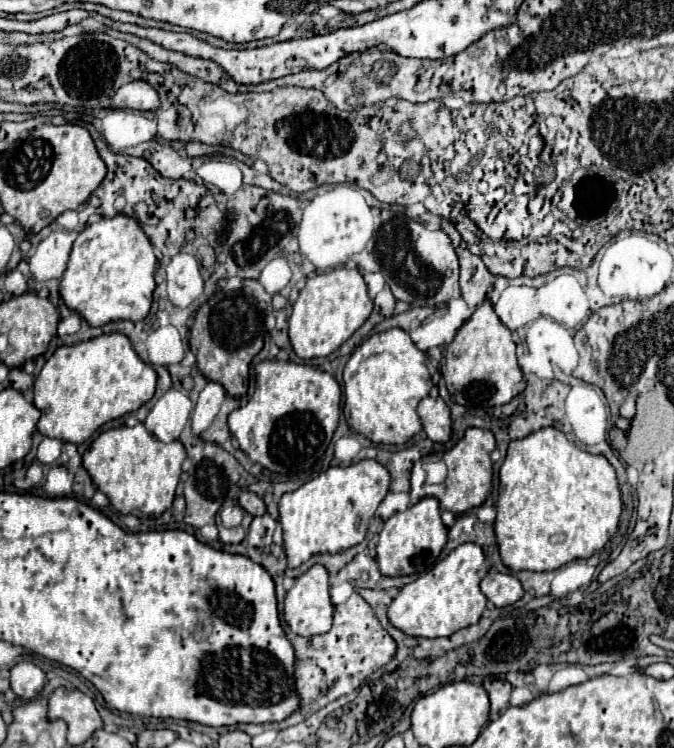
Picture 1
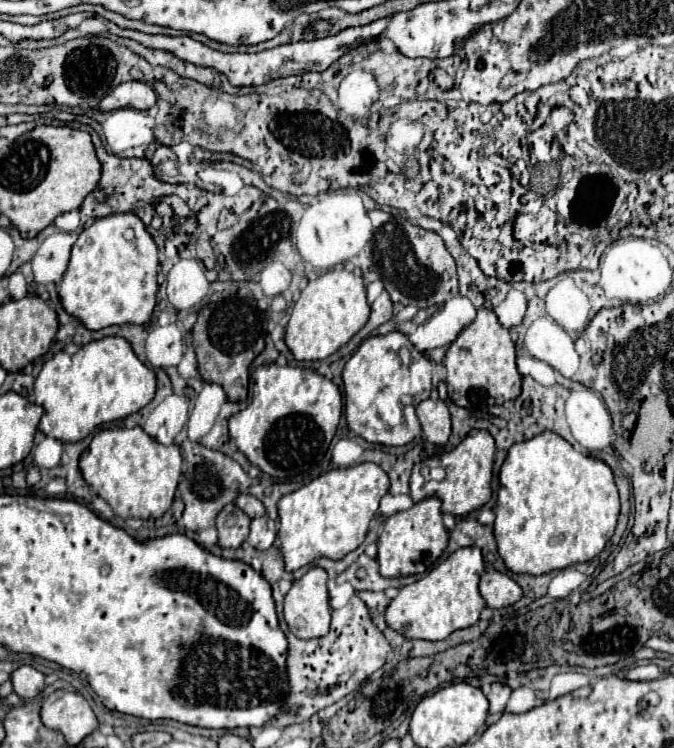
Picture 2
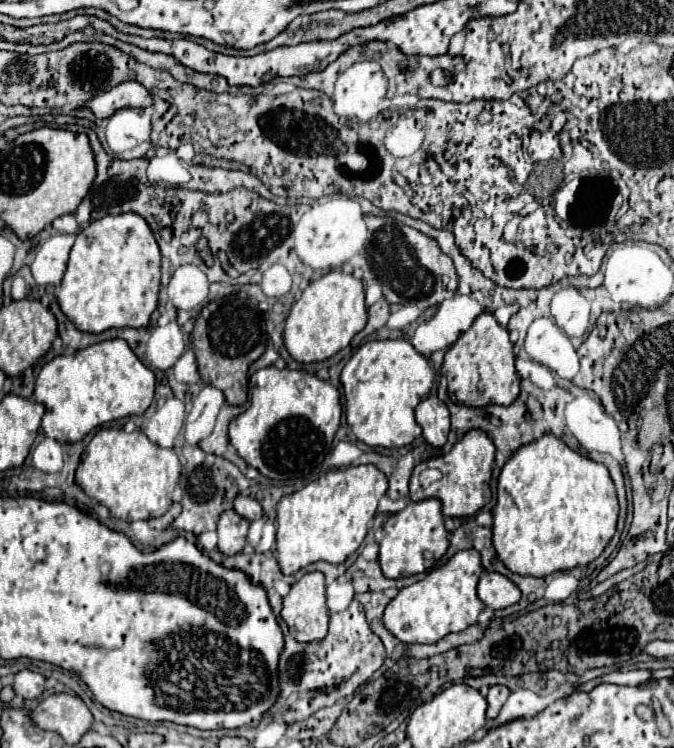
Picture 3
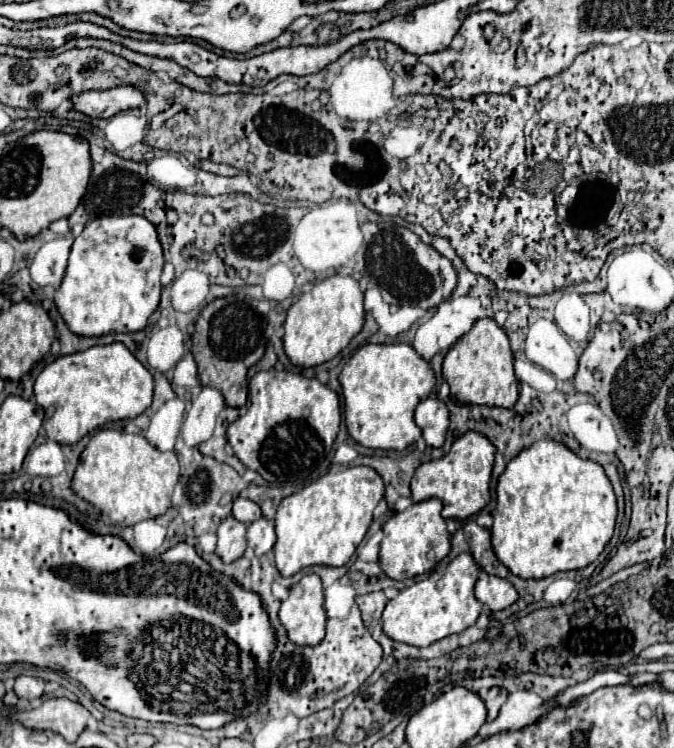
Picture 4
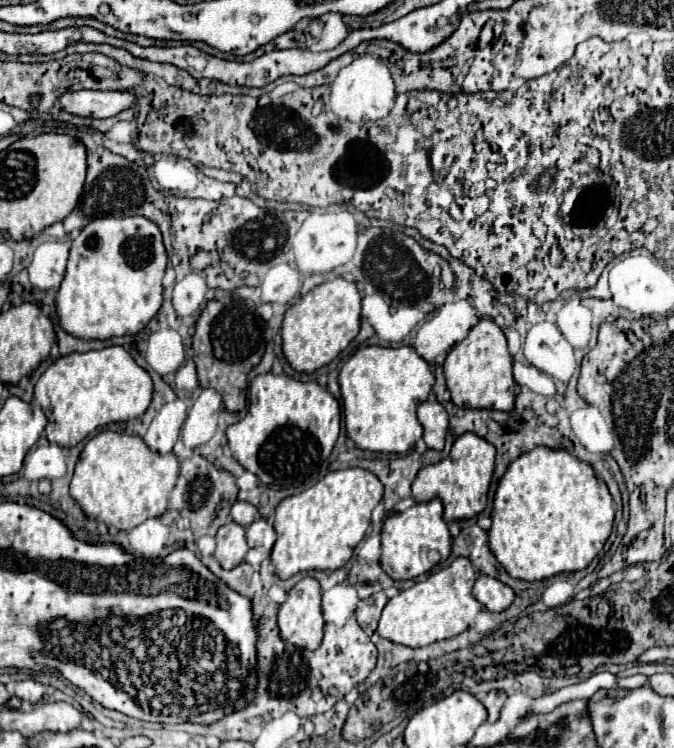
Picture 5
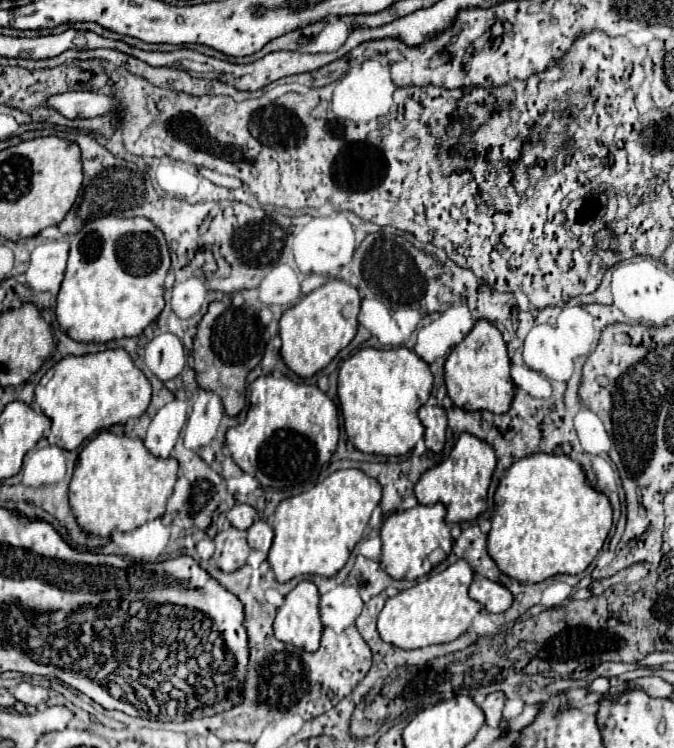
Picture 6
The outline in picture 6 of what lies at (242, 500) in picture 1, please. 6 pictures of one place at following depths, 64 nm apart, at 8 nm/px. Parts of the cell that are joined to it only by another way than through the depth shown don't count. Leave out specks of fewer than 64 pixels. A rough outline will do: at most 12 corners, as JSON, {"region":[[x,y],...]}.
{"region":[[236,504],[226,520],[230,526],[248,530],[258,512],[248,504]]}

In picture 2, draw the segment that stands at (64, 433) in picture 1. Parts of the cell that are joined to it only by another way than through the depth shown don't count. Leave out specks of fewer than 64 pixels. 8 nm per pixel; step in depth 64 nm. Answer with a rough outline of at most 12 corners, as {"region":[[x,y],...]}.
{"region":[[108,336],[34,382],[40,430],[78,442],[142,410],[154,370]]}

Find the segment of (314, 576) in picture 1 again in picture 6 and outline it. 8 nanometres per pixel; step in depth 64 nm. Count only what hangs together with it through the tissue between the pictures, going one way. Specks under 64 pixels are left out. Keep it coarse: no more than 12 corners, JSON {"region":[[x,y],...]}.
{"region":[[302,580],[278,608],[276,638],[316,652],[316,586]]}

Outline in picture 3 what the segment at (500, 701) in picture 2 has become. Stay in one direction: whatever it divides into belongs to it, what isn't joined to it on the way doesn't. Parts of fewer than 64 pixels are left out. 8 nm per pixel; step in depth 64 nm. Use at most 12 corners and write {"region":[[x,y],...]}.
{"region":[[492,686],[486,696],[488,718],[496,718],[510,690]]}

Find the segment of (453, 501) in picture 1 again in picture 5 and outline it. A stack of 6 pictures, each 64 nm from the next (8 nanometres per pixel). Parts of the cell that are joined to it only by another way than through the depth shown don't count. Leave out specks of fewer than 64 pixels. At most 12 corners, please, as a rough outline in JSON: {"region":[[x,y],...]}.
{"region":[[472,432],[418,472],[416,502],[438,498],[446,522],[486,508],[496,448]]}

